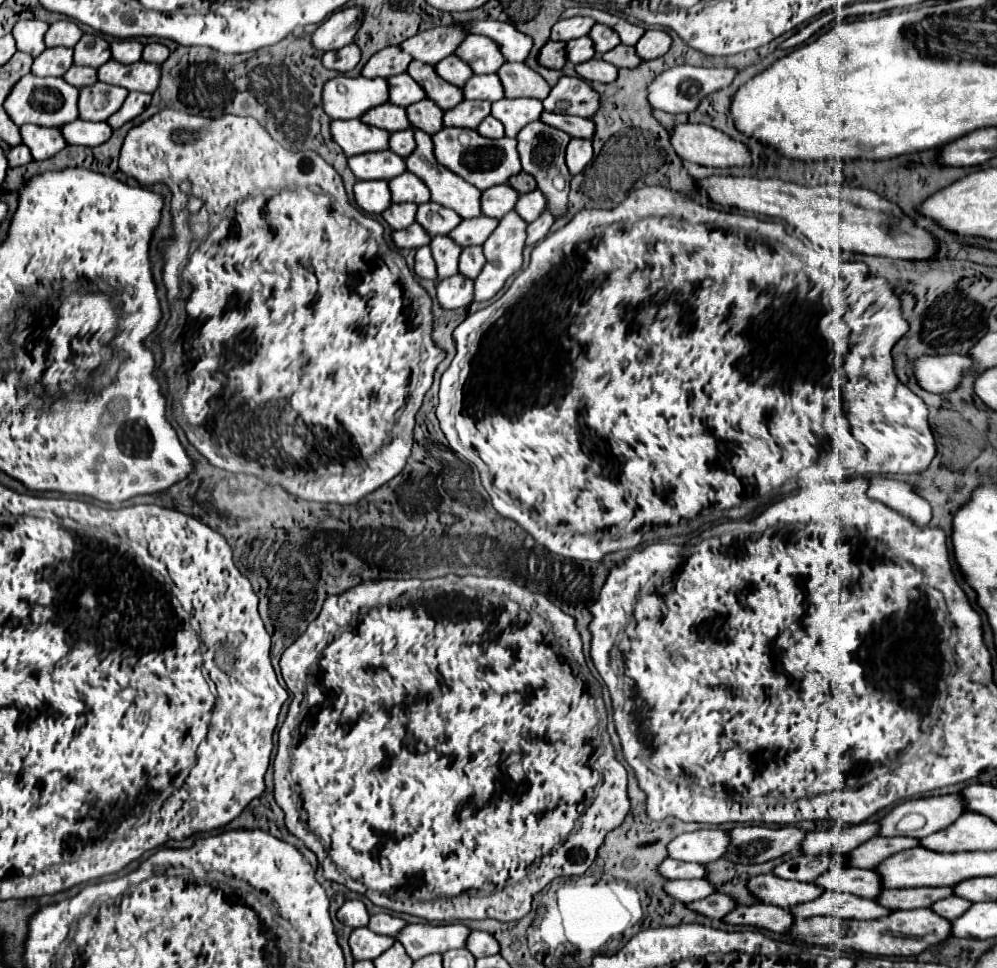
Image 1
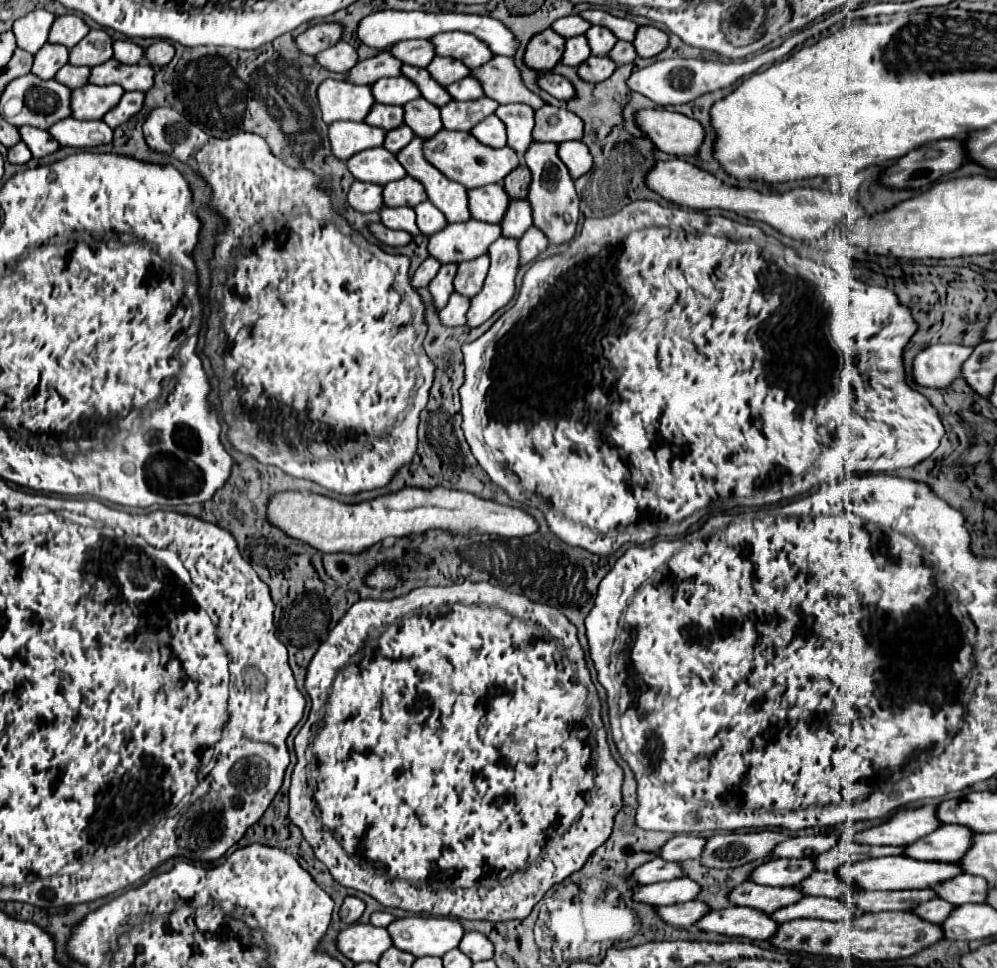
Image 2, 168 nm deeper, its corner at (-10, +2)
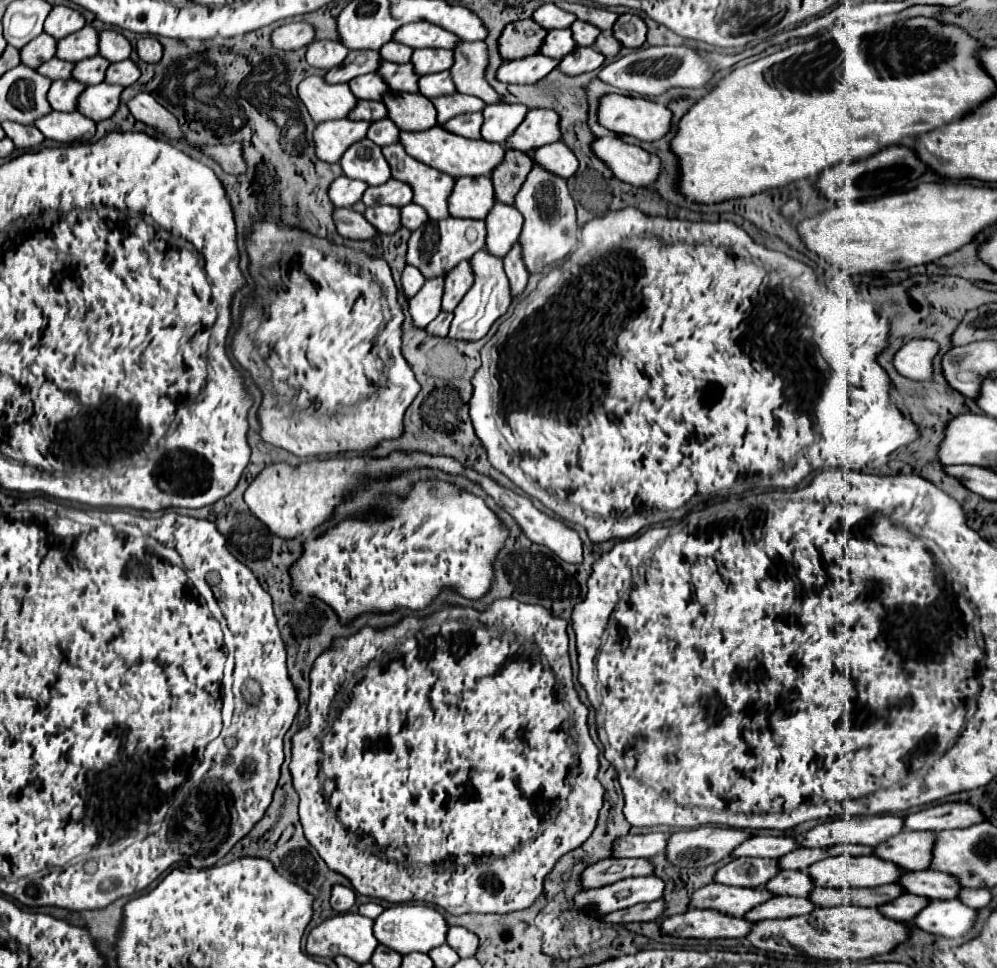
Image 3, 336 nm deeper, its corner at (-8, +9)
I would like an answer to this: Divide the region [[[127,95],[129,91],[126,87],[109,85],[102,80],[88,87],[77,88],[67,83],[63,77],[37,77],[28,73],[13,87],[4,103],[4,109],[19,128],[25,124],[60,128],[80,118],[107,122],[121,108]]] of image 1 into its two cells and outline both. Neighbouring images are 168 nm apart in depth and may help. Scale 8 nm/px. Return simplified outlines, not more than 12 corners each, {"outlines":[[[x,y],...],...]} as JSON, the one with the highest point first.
{"outlines":[[[28,73],[4,109],[19,128],[80,119],[80,88]],[[81,87],[80,118],[107,122],[121,108],[126,87]]]}

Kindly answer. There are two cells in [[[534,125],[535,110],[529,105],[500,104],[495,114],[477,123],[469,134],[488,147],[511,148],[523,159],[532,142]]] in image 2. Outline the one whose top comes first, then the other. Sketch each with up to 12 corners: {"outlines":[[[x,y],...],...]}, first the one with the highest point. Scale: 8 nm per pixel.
{"outlines":[[[499,105],[506,147],[524,158],[532,142],[535,110]],[[489,115],[469,134],[492,148],[506,147],[504,124]]]}

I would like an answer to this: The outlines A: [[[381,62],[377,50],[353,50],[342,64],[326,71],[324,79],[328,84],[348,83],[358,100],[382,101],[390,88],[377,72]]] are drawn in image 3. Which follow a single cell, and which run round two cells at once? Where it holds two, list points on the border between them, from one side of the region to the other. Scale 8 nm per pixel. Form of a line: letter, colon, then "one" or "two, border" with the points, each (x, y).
A: two, border (376, 72), (362, 73), (353, 77), (348, 83)

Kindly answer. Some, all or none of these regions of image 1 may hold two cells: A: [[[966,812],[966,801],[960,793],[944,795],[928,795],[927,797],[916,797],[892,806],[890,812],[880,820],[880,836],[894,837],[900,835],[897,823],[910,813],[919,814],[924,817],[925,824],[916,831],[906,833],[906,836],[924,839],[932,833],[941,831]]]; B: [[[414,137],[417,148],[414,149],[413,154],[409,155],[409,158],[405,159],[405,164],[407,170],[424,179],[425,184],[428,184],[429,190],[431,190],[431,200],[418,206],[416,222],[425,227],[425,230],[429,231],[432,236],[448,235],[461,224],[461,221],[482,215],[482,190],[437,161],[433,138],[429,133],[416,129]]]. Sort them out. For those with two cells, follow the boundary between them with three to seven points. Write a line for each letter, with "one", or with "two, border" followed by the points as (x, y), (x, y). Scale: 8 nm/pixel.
A: one
B: two, border (430, 201), (433, 200), (442, 206), (448, 206), (463, 220)

